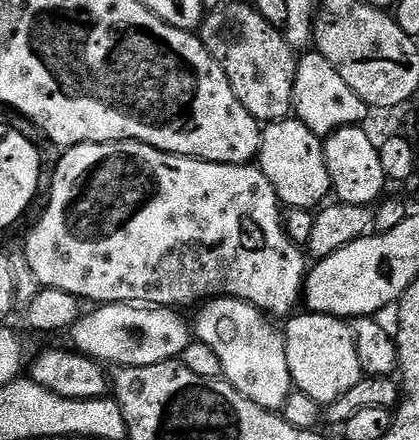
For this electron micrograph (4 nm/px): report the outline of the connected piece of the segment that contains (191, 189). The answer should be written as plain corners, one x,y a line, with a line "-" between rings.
84,142
70,146
64,151
61,163
53,174
53,187
49,190
49,207
45,215
37,222
37,227
29,234
23,253
31,272
35,272
38,283
51,290
71,292
79,300
90,298
93,304
127,302
130,304
148,304
153,308
182,308
193,306
215,298
238,298
251,303
255,309
266,315
285,314
289,316
298,309
305,288
306,255
298,243
289,239
285,231
283,203
277,199
271,180
256,165
232,166
218,162
200,162
197,158
184,158
178,154
168,154
142,142

